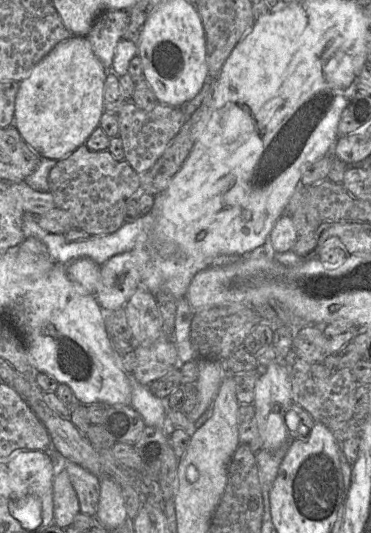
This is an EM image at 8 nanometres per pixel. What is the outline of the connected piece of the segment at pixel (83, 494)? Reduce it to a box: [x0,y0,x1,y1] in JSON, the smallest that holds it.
[63,460,101,516]

